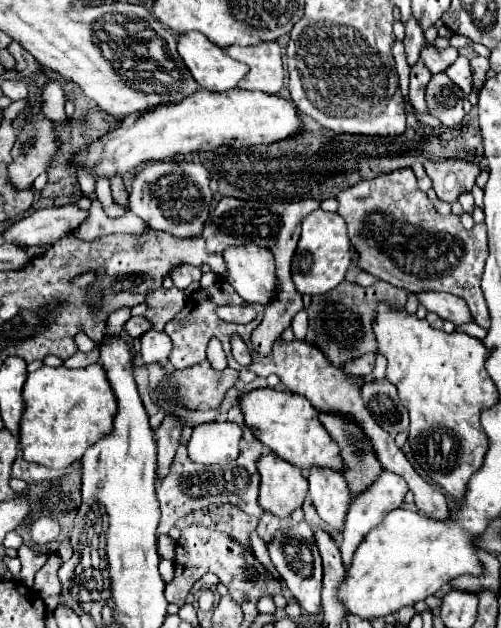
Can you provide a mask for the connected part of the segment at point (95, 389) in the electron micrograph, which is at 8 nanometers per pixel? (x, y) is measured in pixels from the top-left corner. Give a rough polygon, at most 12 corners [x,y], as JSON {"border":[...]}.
{"border":[[102,366],[30,372],[24,460],[66,468],[110,432]]}

